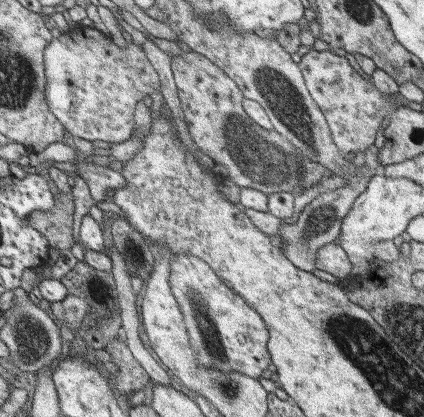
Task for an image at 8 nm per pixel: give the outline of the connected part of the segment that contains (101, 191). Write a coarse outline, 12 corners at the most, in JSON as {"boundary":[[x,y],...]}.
{"boundary":[[82,165],[92,199],[107,200],[127,178],[108,166]]}

